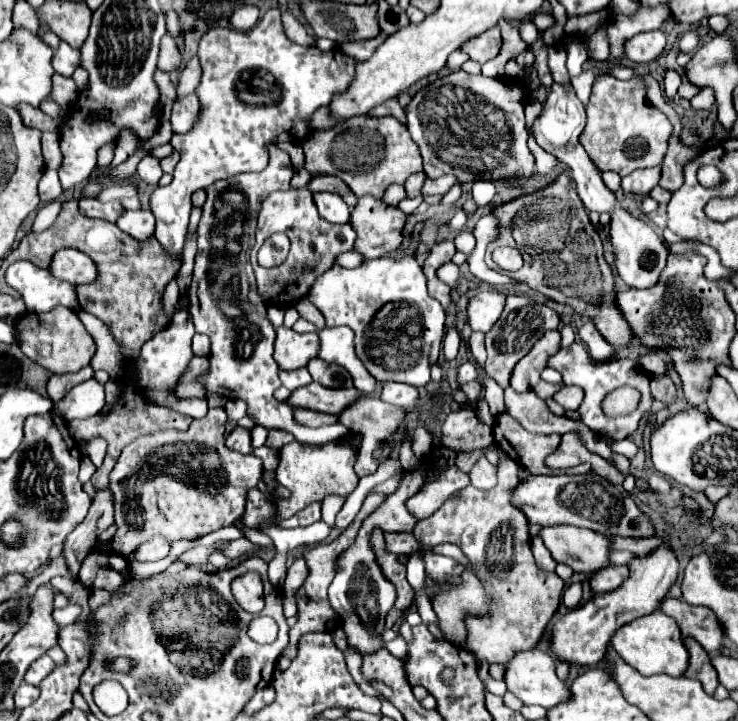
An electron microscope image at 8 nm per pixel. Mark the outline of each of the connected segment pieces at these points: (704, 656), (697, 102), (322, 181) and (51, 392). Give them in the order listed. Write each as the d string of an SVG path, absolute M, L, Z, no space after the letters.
M684 638L684 644L690 652L690 666L684 676L688 678L698 678L708 694L714 694L718 686L718 674L714 672L714 666L710 664L710 654L694 640L694 638Z
M704 88L700 94L696 94L692 100L692 106L694 108L702 108L702 110L706 110L706 108L710 108L712 104L714 104L714 92L710 90L710 88Z
M312 176L312 180L308 182L308 190L312 190L312 192L318 192L320 190L320 192L340 194L350 208L358 202L358 198L350 192L350 188L342 180L334 178L334 176Z
M86 366L86 368L82 368L80 372L74 372L74 374L54 374L52 378L50 378L50 382L48 382L48 396L56 402L56 400L60 400L62 396L66 396L66 392L70 390L70 388L74 388L76 384L80 384L80 382L84 382L84 380L90 380L94 376L94 370L90 368L90 366Z

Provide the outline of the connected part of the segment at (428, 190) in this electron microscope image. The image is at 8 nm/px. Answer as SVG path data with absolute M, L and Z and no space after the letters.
M440 176L438 180L426 180L422 194L424 196L432 196L432 194L446 194L454 184L458 184L456 176Z

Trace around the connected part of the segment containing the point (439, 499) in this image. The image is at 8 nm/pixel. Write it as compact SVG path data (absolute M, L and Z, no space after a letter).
M456 466L446 468L444 472L440 472L438 478L434 478L432 482L426 482L414 496L410 496L410 500L406 502L406 508L414 518L424 520L432 516L444 504L446 498L466 488L468 484L470 484L468 474L460 472Z

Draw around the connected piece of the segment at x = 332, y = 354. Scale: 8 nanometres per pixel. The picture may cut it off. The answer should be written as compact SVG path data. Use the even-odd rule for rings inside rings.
M346 326L338 328L324 328L318 332L320 348L318 358L326 362L336 362L346 368L354 380L354 386L366 394L370 394L376 386L374 376L364 368L364 364L358 360L354 352L354 332Z

